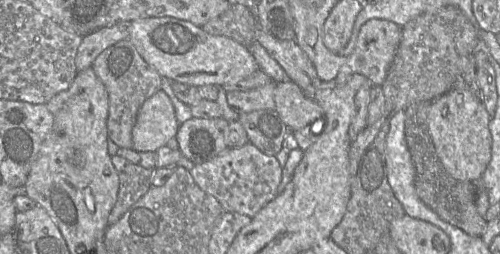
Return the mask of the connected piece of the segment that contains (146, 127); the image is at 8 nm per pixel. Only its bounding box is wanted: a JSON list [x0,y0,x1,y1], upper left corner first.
[132,89,180,152]

